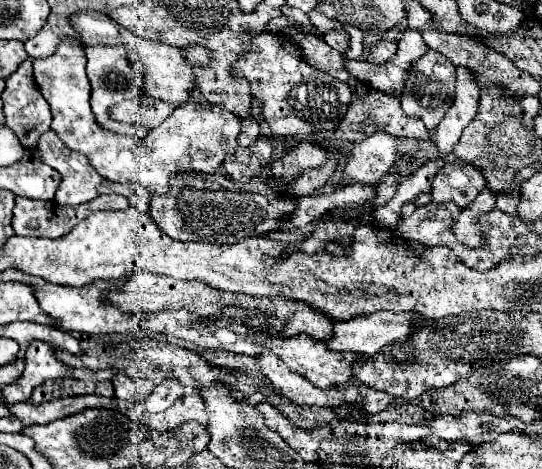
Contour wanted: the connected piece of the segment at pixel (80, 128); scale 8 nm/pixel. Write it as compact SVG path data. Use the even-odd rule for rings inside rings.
M63 41L55 55L47 59L33 59L33 69L35 69L35 83L41 89L43 97L47 99L51 107L51 129L59 135L59 139L73 151L83 153L91 167L107 181L115 183L137 183L141 187L147 187L151 193L169 195L169 177L177 173L217 173L221 167L223 159L227 155L233 155L237 151L237 137L241 131L241 119L233 113L229 113L223 107L217 105L201 105L201 103L189 103L187 107L179 107L173 111L171 117L167 117L155 131L149 131L145 139L133 139L133 137L121 137L121 135L111 135L109 131L103 131L97 123L95 117L91 115L91 105L89 105L89 79L85 73L85 59L83 59L83 47L79 43Z

